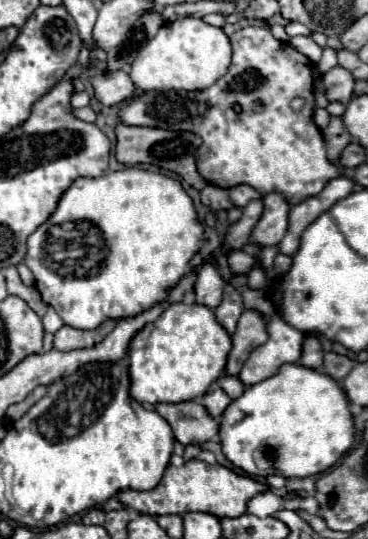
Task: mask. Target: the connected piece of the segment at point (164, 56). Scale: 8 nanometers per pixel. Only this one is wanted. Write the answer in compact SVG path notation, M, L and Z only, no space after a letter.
M181 18L167 22L157 36L147 42L131 64L131 80L141 90L203 90L209 88L231 64L229 38L221 28L205 24L201 18Z

